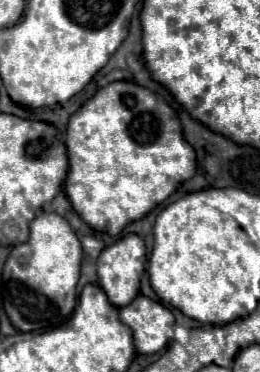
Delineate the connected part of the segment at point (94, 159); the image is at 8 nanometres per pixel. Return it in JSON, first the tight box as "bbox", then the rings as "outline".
{"bbox":[64,82,196,236],"outline":[[[112,82],[100,88],[98,94],[74,112],[68,120],[66,148],[70,170],[64,182],[64,192],[78,216],[98,232],[110,236],[120,234],[130,222],[146,216],[154,206],[162,204],[184,180],[196,172],[194,148],[184,140],[180,120],[166,100],[134,82]]]}

